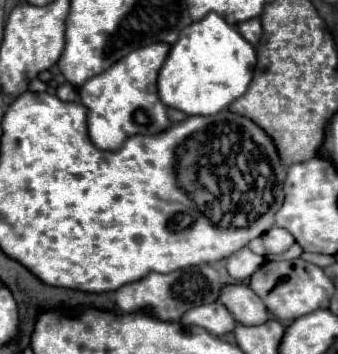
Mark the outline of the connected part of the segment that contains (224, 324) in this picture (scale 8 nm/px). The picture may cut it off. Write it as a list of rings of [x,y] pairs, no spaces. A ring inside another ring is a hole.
[[[215,301],[211,305],[199,305],[199,307],[189,309],[183,315],[181,325],[183,327],[199,327],[199,329],[215,335],[215,337],[223,337],[227,333],[233,333],[237,323],[225,305]]]

